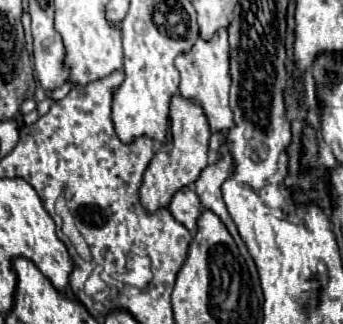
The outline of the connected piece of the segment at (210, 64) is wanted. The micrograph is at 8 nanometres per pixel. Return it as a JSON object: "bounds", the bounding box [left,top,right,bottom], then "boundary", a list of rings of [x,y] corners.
{"bounds":[174,28,232,148],"boundary":[[[220,28],[210,40],[198,38],[196,44],[188,52],[182,52],[174,60],[174,66],[180,72],[180,94],[184,98],[194,98],[196,102],[200,102],[206,116],[208,116],[210,132],[212,132],[210,148],[220,148],[224,144],[224,130],[228,130],[232,126],[232,110],[228,110],[228,82],[230,82],[230,78],[228,78],[228,34],[226,34],[226,28]]]}

